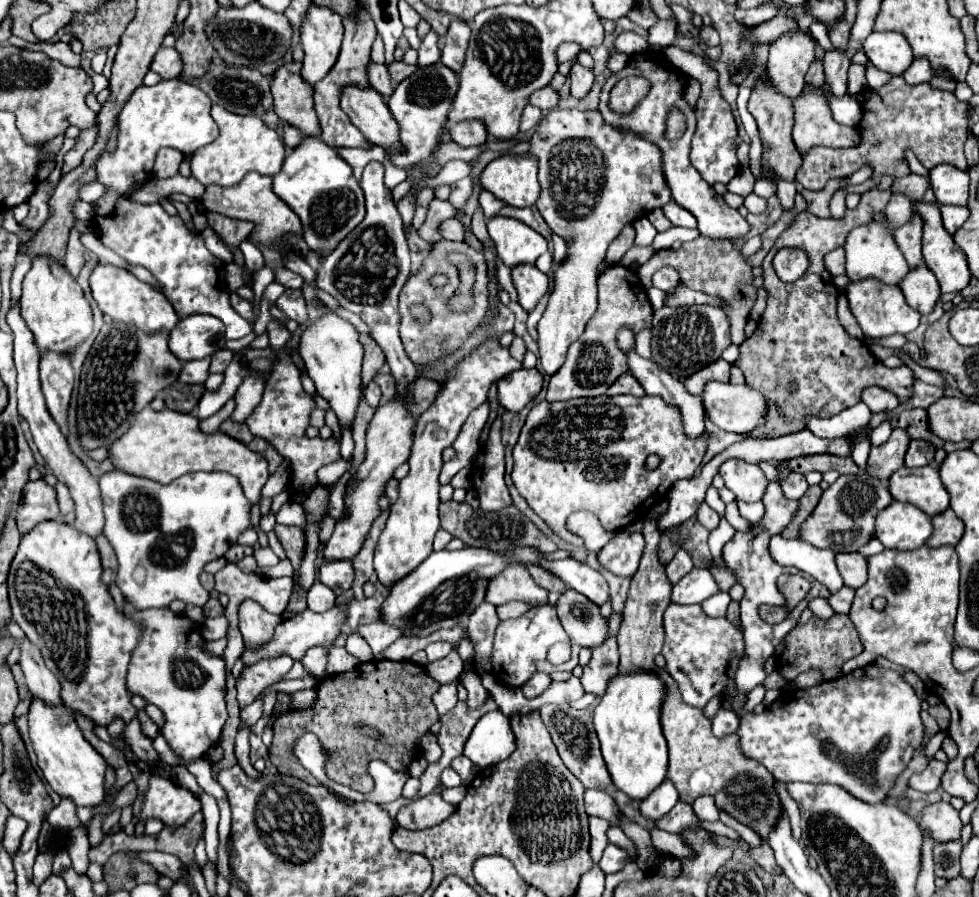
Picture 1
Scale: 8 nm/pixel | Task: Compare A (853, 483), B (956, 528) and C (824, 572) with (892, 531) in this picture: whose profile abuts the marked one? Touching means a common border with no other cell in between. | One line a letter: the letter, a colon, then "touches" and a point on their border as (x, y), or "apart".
A: touches (876, 515)
B: touches (931, 532)
C: apart

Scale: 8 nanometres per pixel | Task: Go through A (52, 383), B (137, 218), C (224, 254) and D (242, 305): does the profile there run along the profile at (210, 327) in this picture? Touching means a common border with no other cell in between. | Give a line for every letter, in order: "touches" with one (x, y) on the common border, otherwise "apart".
A: apart
B: touches (209, 315)
C: apart
D: apart

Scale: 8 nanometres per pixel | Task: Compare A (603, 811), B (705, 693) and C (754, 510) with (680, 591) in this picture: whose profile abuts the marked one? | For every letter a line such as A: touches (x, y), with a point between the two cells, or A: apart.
A: apart
B: touches (686, 603)
C: apart

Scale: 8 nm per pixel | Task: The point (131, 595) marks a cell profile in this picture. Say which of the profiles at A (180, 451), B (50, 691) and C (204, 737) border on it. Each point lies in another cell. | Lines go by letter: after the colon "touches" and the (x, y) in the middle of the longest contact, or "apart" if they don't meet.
A: touches (186, 473)
B: apart
C: touches (156, 607)

